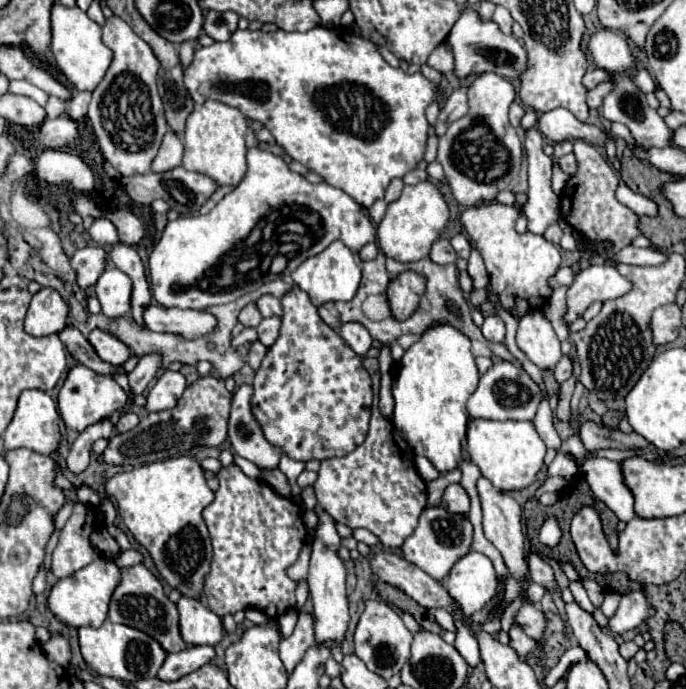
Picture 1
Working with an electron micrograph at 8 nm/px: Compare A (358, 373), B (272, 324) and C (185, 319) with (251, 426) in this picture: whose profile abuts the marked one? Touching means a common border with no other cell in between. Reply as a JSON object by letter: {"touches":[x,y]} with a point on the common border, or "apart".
{"A":{"touches":[260,423]},"B":"apart","C":"apart"}

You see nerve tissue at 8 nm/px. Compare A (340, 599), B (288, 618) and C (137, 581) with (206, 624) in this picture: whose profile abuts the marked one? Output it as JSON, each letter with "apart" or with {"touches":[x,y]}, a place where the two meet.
{"A":"apart","B":"apart","C":{"touches":[179,626]}}

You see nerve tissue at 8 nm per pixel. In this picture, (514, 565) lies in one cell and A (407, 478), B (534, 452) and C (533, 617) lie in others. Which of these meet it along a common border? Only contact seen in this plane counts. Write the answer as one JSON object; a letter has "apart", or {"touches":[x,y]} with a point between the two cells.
{"A":"apart","B":{"touches":[494,485]},"C":"apart"}

